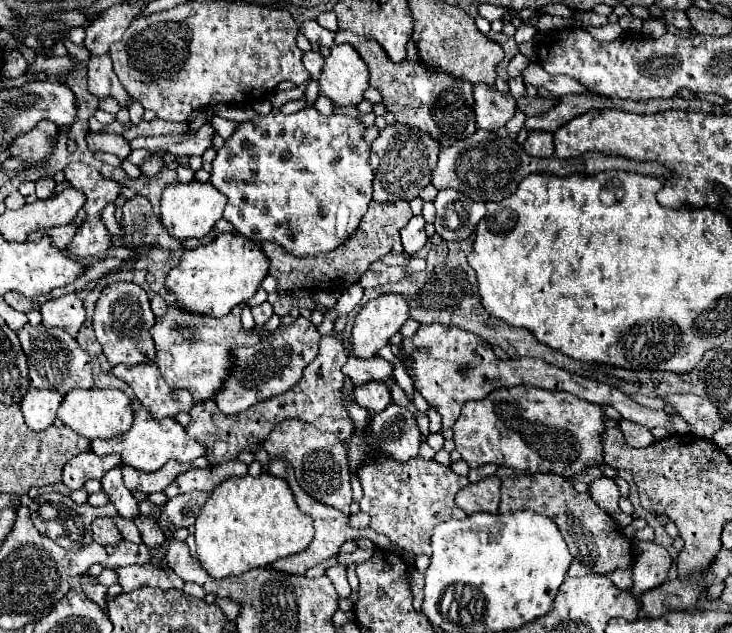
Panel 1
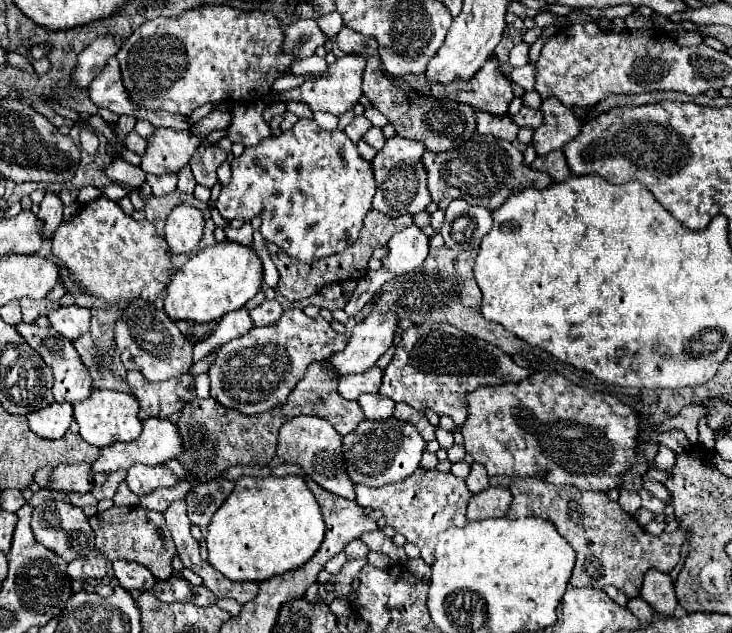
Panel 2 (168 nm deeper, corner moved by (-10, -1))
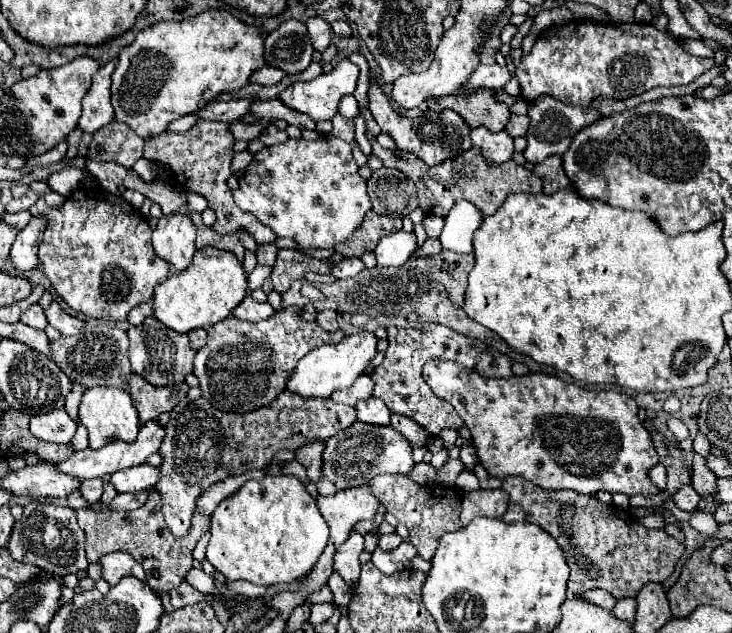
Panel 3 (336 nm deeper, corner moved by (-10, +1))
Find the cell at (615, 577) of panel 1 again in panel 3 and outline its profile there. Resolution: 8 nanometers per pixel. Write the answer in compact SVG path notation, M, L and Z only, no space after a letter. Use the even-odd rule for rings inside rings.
M591 590L591 592L585 592L585 594L579 594L581 598L597 604L597 606L603 606L607 610L613 610L615 604L617 604L617 598L613 598L609 592L603 592L603 590Z

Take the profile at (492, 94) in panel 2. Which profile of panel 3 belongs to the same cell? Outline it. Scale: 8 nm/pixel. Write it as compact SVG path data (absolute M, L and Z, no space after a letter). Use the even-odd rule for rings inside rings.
M479 88L475 92L457 92L451 96L429 98L427 106L435 112L451 108L465 118L469 128L487 126L491 132L503 130L511 116L509 106L505 102L499 102L495 98L495 90L491 88Z

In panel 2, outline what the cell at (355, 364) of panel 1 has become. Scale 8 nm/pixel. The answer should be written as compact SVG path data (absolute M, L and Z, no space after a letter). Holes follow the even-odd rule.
M373 366L363 374L351 374L339 380L337 390L339 396L345 400L357 400L361 394L375 394L381 386L381 378L383 378L383 370Z

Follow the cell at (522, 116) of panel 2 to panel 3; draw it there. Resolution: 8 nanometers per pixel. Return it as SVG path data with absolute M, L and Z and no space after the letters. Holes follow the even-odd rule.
M511 114L511 120L505 126L505 130L511 136L525 136L527 128L529 128L529 116L519 116L519 114Z

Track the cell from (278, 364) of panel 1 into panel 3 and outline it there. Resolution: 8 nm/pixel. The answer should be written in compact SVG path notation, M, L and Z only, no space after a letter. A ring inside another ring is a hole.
M289 306L261 322L225 318L211 326L207 344L197 350L195 376L203 390L203 398L225 412L251 412L271 404L287 386L287 378L297 362L311 350L343 340L343 334L327 332L317 322L301 318L301 308Z

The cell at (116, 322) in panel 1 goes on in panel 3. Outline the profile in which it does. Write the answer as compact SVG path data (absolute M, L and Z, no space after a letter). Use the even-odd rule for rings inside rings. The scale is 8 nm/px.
M147 316L141 326L131 326L129 334L129 360L131 370L143 378L147 378L153 386L171 386L183 382L183 378L193 372L195 350L189 346L189 338L179 334L165 324L161 324L155 316Z

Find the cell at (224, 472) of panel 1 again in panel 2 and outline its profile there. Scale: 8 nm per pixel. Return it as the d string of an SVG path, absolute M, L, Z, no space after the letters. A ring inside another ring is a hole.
M181 480L181 482L177 482L173 488L159 488L159 490L151 492L151 494L141 496L139 506L141 506L141 508L147 508L147 510L165 512L171 502L185 498L185 494L187 494L191 488L193 488L191 482L187 482L187 480L183 482L183 480Z

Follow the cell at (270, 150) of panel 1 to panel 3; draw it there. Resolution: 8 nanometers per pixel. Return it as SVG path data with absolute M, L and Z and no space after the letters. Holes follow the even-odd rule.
M321 136L317 140L289 138L283 144L265 146L253 154L253 162L245 168L239 178L239 188L233 190L235 204L257 216L257 220L269 226L275 236L291 238L303 250L333 248L339 242L345 242L351 232L355 232L367 210L371 210L371 198L367 196L367 180L359 176L359 166L351 154L351 144L337 136Z

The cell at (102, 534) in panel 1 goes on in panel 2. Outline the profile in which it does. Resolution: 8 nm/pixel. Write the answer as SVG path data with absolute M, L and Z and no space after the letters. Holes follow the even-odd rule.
M113 506L89 518L95 532L95 548L109 560L135 560L151 570L157 580L169 580L173 574L171 560L177 550L171 534L167 532L164 515L154 510Z

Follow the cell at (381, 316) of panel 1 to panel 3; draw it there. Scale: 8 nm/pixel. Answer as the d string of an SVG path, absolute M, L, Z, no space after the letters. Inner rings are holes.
M359 330L357 334L345 336L339 344L327 344L327 346L315 348L307 356L303 356L303 360L299 360L295 372L291 374L291 380L287 382L287 390L299 392L301 396L307 396L307 398L311 396L327 398L335 390L351 388L353 380L365 374L371 360L377 356L377 342L379 340L373 332Z

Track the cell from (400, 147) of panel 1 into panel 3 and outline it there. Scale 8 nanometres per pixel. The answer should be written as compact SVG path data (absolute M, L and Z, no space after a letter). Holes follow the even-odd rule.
M397 168L373 170L373 176L367 180L367 192L373 202L373 212L385 216L405 218L419 208L417 186Z

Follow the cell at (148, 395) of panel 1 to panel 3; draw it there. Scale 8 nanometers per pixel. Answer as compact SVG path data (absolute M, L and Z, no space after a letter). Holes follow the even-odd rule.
M137 374L129 378L129 394L133 398L133 406L139 412L141 424L157 420L159 414L173 410L177 402L187 396L187 390L187 382L181 382L177 386L153 386Z

